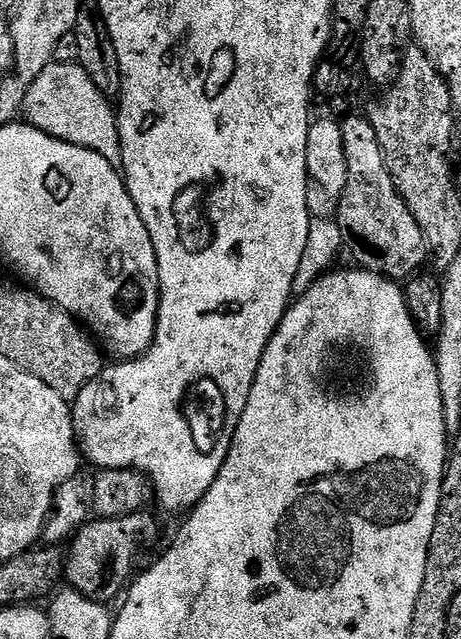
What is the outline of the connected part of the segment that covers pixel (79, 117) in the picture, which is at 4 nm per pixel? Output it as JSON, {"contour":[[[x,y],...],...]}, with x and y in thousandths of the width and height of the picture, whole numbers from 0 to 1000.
{"contour":[[[119,94],[78,119],[78,127],[61,136],[56,152],[43,160],[43,169],[56,175],[54,188],[121,218],[206,235],[249,261],[258,260],[265,232],[249,166],[213,141],[208,130],[200,130],[191,111],[152,95]]]}

